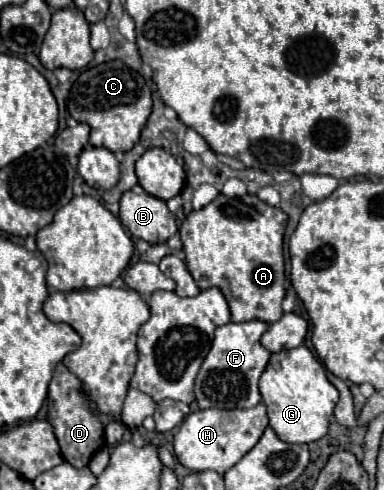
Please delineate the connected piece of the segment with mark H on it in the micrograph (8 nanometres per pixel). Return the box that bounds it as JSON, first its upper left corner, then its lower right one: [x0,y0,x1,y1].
[173,404,267,474]

